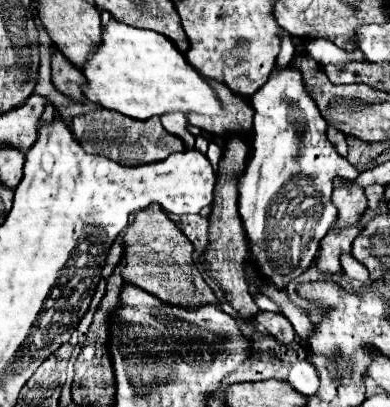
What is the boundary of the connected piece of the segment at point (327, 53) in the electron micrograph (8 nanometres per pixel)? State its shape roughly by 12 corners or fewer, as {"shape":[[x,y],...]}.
{"shape":[[331,40],[307,42],[307,54],[321,66],[367,62],[355,52],[345,52]]}

